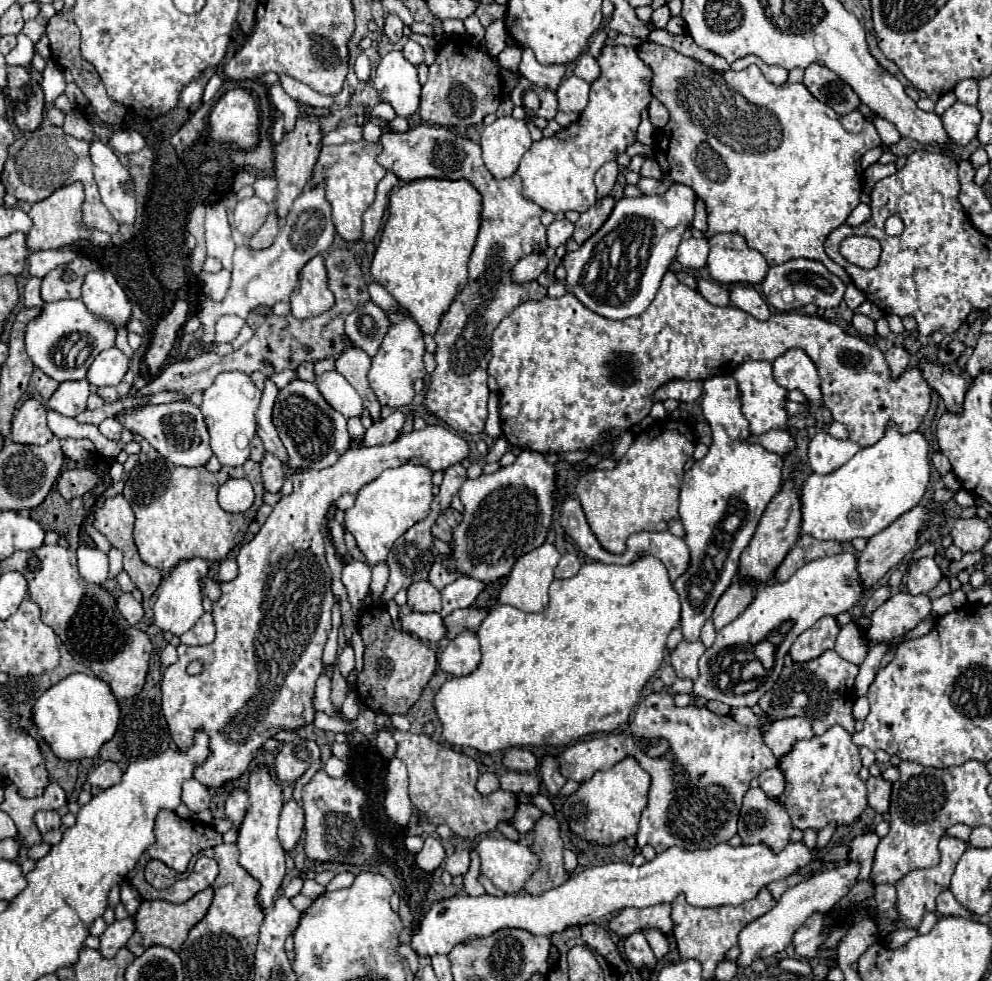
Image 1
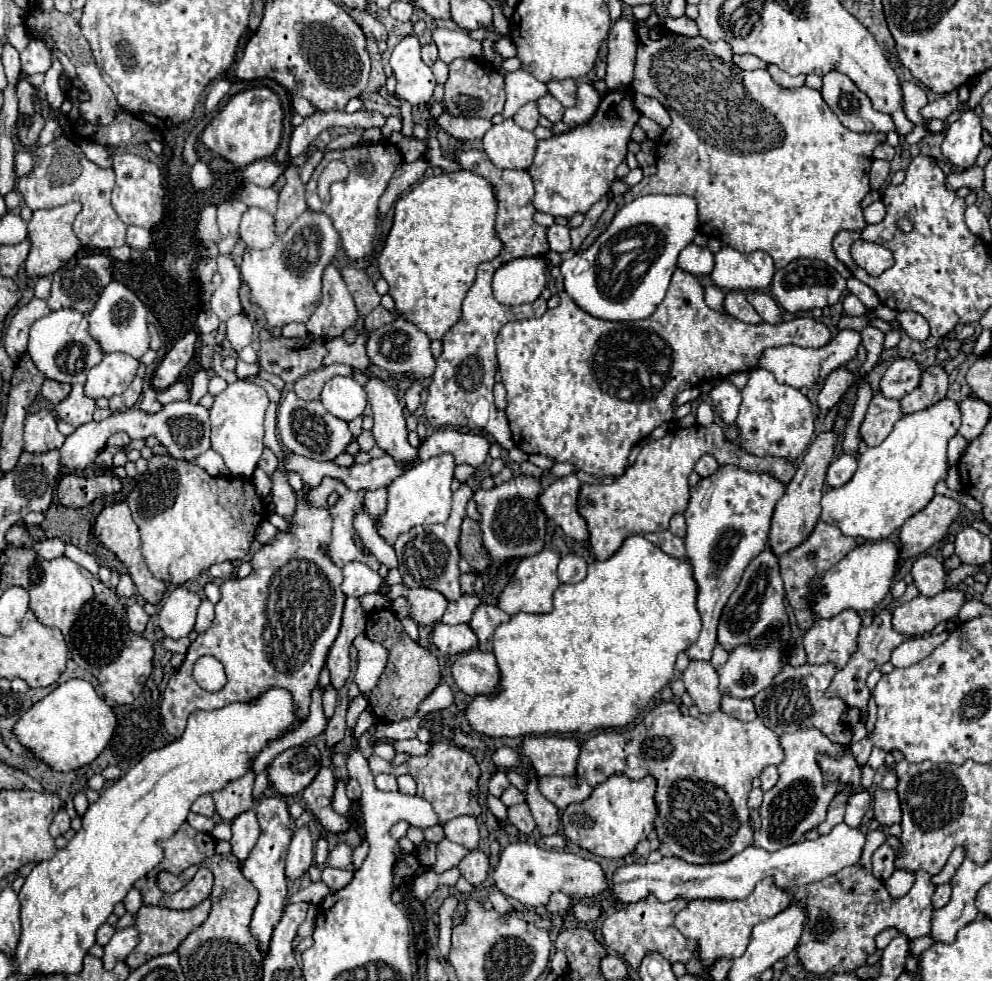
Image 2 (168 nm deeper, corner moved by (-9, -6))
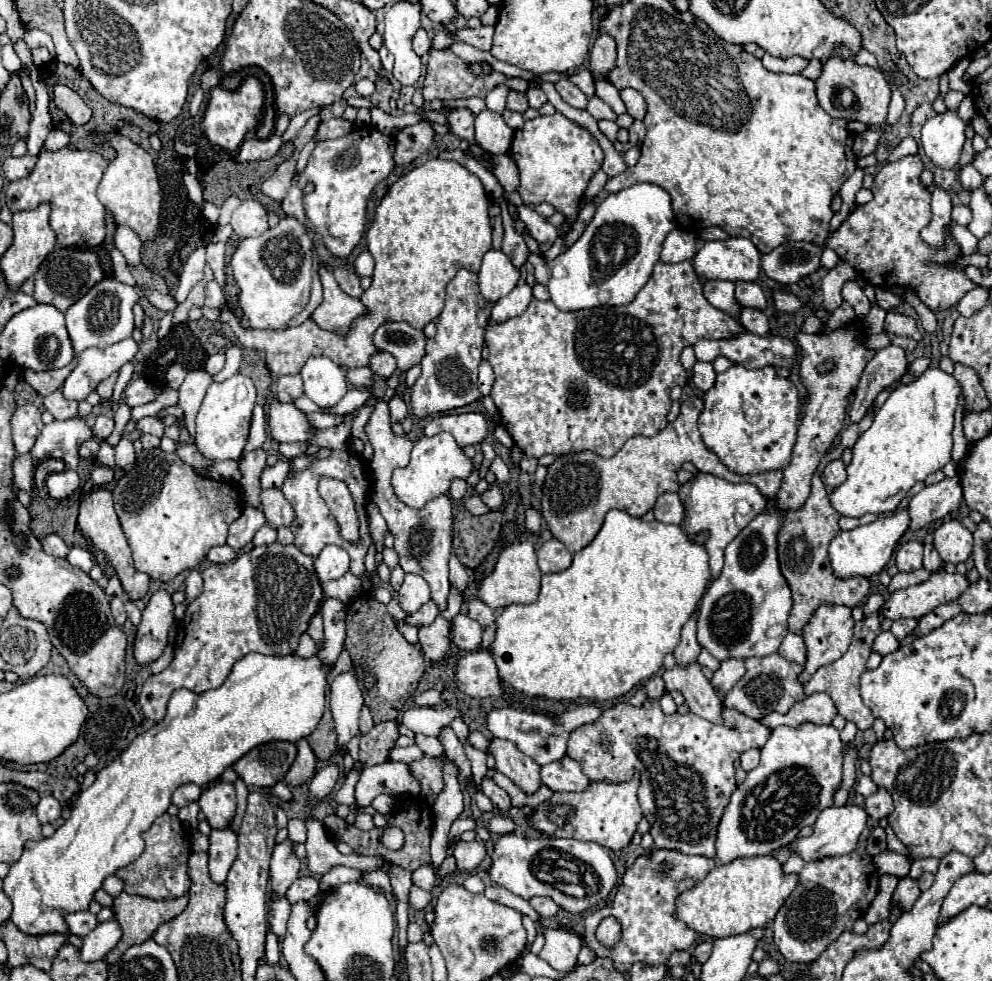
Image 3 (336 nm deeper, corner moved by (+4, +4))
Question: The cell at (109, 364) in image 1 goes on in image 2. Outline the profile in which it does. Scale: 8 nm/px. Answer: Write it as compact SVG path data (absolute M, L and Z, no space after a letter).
M106 354L100 364L90 368L84 394L94 400L122 394L134 380L138 366L140 362L128 354Z

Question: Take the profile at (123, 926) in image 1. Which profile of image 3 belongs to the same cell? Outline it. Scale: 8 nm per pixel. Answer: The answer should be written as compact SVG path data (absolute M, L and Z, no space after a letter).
M117 920L97 924L97 928L83 938L81 960L83 962L103 960L107 956L107 952L115 948L119 938L121 938L121 928L119 928Z

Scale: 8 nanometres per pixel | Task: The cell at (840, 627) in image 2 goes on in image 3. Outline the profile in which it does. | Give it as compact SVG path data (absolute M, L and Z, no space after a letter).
M821 604L813 618L803 626L801 630L801 638L807 646L807 662L805 662L805 672L803 672L803 684L825 664L833 664L835 660L839 660L849 644L851 644L851 638L853 638L853 616L851 616L851 608L847 606L837 606L837 604Z

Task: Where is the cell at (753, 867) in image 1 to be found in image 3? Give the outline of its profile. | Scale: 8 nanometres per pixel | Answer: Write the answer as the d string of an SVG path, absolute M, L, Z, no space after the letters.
M831 806L831 808L825 808L819 814L819 818L813 826L815 830L813 830L811 836L797 838L795 842L771 852L769 856L777 858L781 864L787 862L791 852L797 852L805 862L817 862L817 860L823 860L823 858L829 858L829 856L845 856L845 854L851 854L855 850L859 834L863 832L865 824L867 824L867 812L863 808L859 808L859 806L841 806L841 808Z

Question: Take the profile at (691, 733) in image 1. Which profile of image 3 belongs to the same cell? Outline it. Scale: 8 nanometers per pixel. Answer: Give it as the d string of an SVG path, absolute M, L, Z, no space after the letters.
M645 700L643 706L635 708L631 704L615 704L591 722L579 726L571 738L567 756L581 764L583 774L589 780L623 782L633 778L635 772L641 774L639 784L639 804L651 826L649 834L655 840L655 848L677 850L687 856L707 856L715 858L715 832L719 828L719 816L731 798L735 784L735 760L749 748L763 748L769 740L771 730L761 722L735 712L735 708L723 710L723 724L713 724L699 718L697 714L663 714L659 700Z

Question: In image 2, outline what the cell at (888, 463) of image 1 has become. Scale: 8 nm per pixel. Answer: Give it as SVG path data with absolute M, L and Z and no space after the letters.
M942 398L924 410L902 416L882 444L860 456L852 480L822 496L820 520L840 526L844 534L854 538L862 536L870 542L890 538L894 530L934 498L936 482L946 480L950 468L946 448L958 428L960 406L952 398Z

